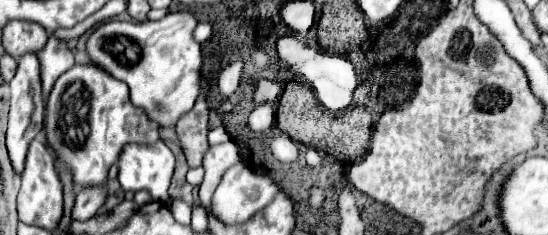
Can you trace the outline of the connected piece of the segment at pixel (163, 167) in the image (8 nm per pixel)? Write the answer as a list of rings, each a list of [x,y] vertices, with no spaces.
[[[158,140],[152,146],[128,144],[118,160],[118,180],[124,192],[146,190],[158,202],[168,202],[174,172],[174,154]]]

